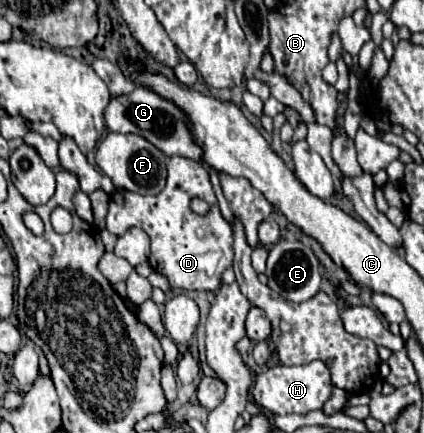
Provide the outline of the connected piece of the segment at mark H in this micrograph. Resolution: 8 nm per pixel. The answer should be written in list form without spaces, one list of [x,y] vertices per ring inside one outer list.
[[[310,362],[304,366],[274,366],[264,370],[262,374],[256,376],[254,382],[254,402],[264,408],[266,412],[274,414],[306,414],[310,410],[320,410],[324,402],[332,394],[332,382],[330,382],[330,372],[326,370],[324,362]]]

